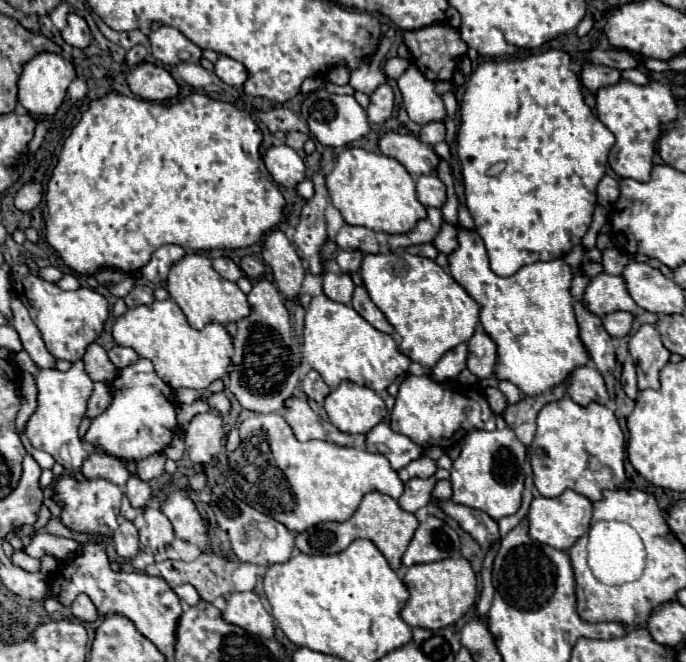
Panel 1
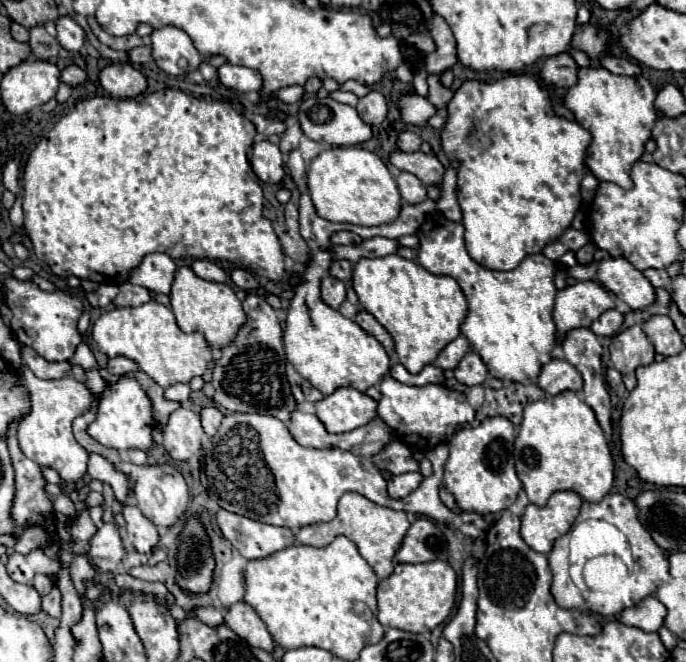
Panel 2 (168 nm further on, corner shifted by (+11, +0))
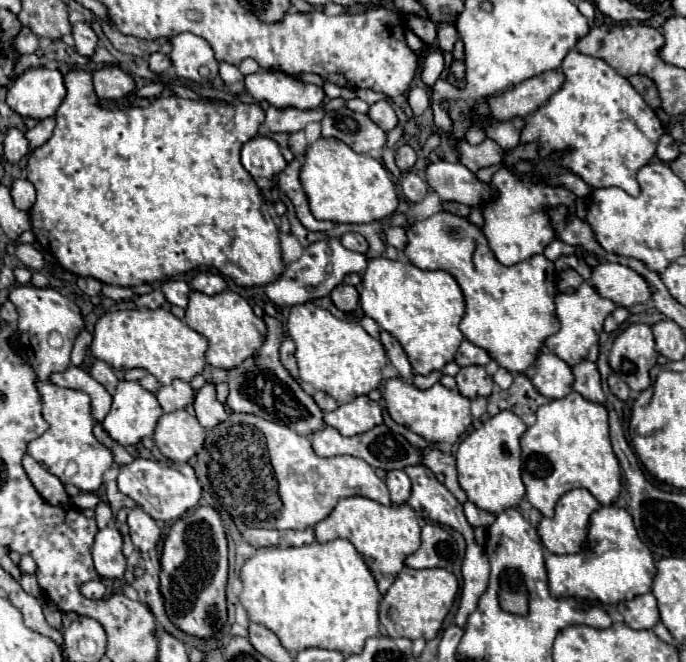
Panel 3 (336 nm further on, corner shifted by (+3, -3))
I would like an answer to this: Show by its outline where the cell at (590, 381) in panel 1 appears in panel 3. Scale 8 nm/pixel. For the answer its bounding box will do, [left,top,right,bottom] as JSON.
[532,352,574,398]

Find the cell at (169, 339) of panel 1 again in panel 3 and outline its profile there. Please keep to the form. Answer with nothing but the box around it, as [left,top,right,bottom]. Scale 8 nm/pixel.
[90,308,208,384]

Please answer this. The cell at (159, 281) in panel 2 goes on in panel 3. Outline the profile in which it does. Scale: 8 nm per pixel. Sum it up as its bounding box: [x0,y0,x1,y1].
[160,278,190,308]

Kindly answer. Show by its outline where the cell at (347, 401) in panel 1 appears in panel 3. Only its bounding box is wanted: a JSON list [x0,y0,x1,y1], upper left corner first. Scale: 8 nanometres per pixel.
[324,396,384,436]

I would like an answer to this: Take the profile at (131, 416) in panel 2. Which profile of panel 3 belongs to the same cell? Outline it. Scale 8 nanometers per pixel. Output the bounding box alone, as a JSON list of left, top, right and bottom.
[102,380,164,446]

